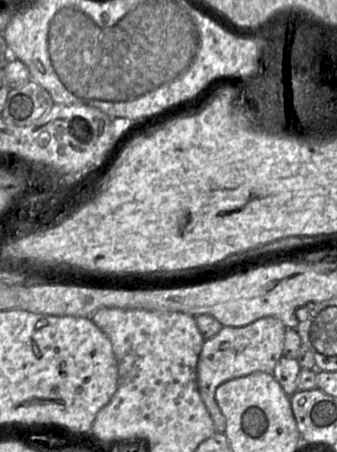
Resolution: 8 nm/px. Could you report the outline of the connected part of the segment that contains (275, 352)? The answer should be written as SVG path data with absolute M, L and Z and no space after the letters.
M262 317L242 327L222 326L212 338L204 341L197 363L198 389L218 433L224 433L226 419L216 400L215 392L222 383L254 372L273 374L274 368L283 356L284 323L275 317Z

